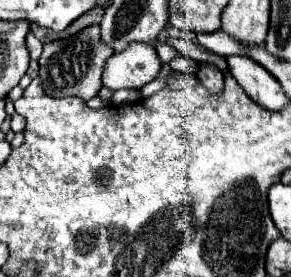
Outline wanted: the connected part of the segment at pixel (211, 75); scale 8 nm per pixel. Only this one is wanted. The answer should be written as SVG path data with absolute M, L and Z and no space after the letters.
M202 64L202 68L198 70L196 76L198 76L200 84L204 88L208 88L208 92L212 92L212 94L222 92L222 88L224 88L224 74L218 68L214 68L210 64Z

